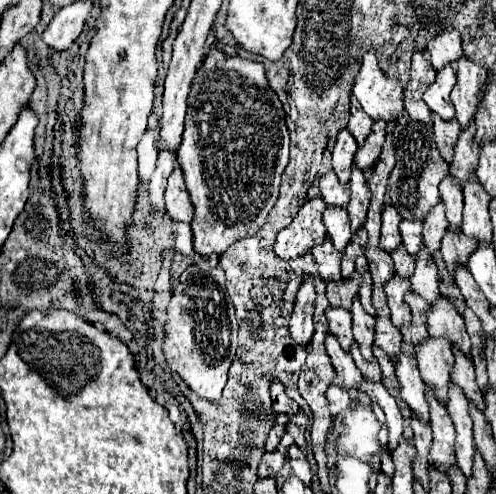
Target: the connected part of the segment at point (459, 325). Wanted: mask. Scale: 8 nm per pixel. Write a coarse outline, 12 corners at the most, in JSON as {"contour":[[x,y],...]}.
{"contour":[[446,298],[432,304],[430,336],[444,336],[470,356],[464,320]]}

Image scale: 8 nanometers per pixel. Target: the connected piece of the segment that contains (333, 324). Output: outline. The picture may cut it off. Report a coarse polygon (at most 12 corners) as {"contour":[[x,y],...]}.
{"contour":[[328,308],[330,332],[350,352],[354,344],[352,314],[344,308]]}

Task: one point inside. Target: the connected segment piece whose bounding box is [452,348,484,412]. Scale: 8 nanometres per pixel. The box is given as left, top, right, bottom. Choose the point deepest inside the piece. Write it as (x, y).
(463, 375)

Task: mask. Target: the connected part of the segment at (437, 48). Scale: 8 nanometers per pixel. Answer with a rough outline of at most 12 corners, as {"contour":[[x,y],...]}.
{"contour":[[446,30],[428,44],[434,70],[456,62],[462,52],[458,30]]}

